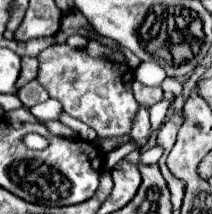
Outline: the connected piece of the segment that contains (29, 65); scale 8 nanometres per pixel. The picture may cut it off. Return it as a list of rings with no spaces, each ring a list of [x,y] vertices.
[[[25,56],[25,58],[23,58],[21,76],[19,76],[19,80],[17,80],[17,86],[21,88],[21,86],[25,86],[27,82],[31,82],[31,80],[37,76],[37,70],[39,70],[39,60]]]

